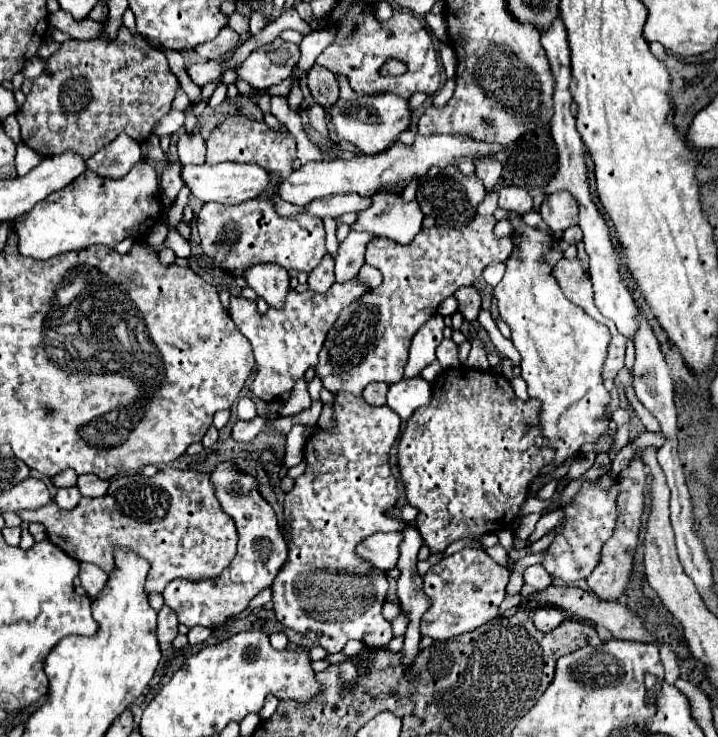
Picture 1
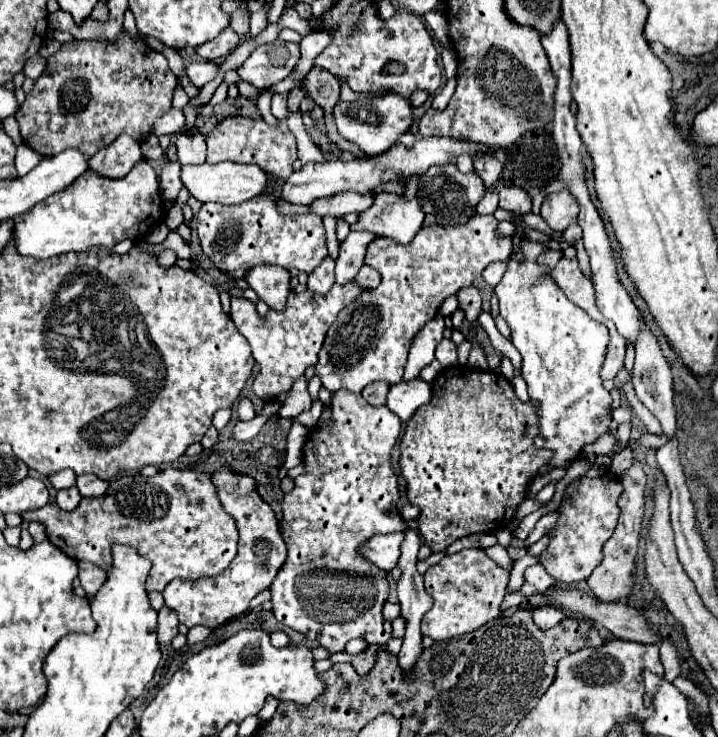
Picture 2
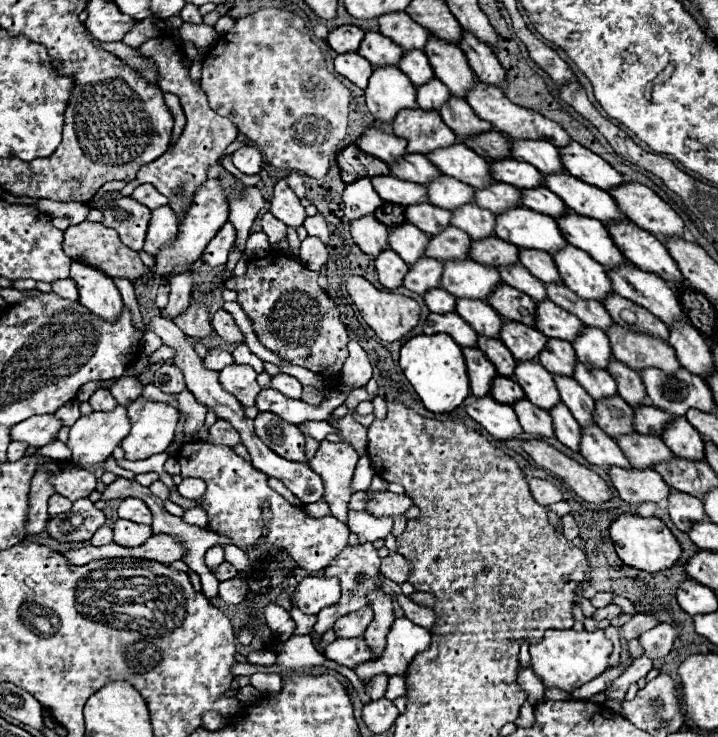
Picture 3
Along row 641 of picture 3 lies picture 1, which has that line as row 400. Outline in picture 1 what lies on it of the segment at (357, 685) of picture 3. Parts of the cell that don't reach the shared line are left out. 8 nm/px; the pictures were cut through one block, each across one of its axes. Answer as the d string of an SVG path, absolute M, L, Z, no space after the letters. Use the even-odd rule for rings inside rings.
M302 380L302 382L298 382L294 388L292 388L292 392L290 392L290 398L286 400L286 404L284 404L284 408L282 408L282 416L294 416L294 414L298 414L300 410L304 410L304 408L308 408L310 406L310 394L308 394L308 390L306 390L306 382Z

